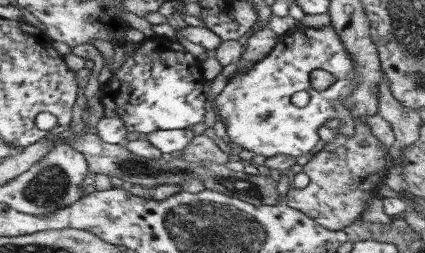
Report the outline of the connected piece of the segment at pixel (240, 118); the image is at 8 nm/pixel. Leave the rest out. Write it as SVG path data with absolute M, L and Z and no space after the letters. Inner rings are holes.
M330 22L329 26L320 29L306 28L300 24L294 33L281 36L279 45L258 63L250 64L250 67L236 72L214 101L227 130L226 140L266 158L278 155L298 157L315 152L324 143L319 131L328 121L338 117L338 111L330 101L339 101L347 107L353 92L353 59L333 24ZM316 69L328 71L337 80L325 90L316 91L310 86L310 73ZM298 91L306 91L310 95L308 104L303 107L296 107L292 103L292 95Z

